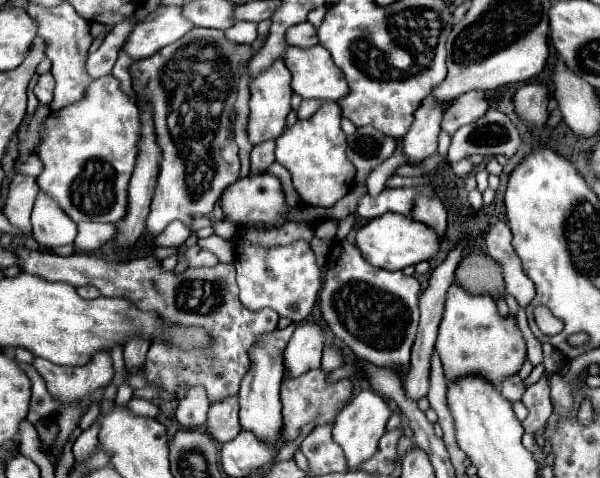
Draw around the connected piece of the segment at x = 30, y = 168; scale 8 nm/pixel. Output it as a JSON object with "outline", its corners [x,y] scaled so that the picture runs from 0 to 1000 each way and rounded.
{"outline":[[[53,324],[53,333],[40,333],[40,341],[33,341],[33,349],[27,349],[27,362],[40,362],[40,366],[53,366],[63,370],[70,358],[70,341],[60,324]]]}

